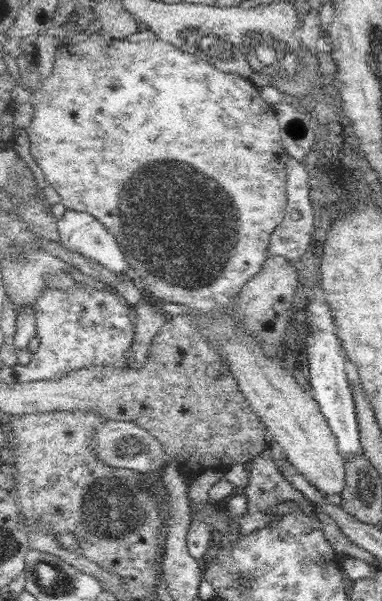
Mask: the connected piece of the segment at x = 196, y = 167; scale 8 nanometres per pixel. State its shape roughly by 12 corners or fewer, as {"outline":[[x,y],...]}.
{"outline":[[151,29],[55,52],[25,130],[185,305],[290,465],[318,402],[233,306],[286,209],[274,107]]}

